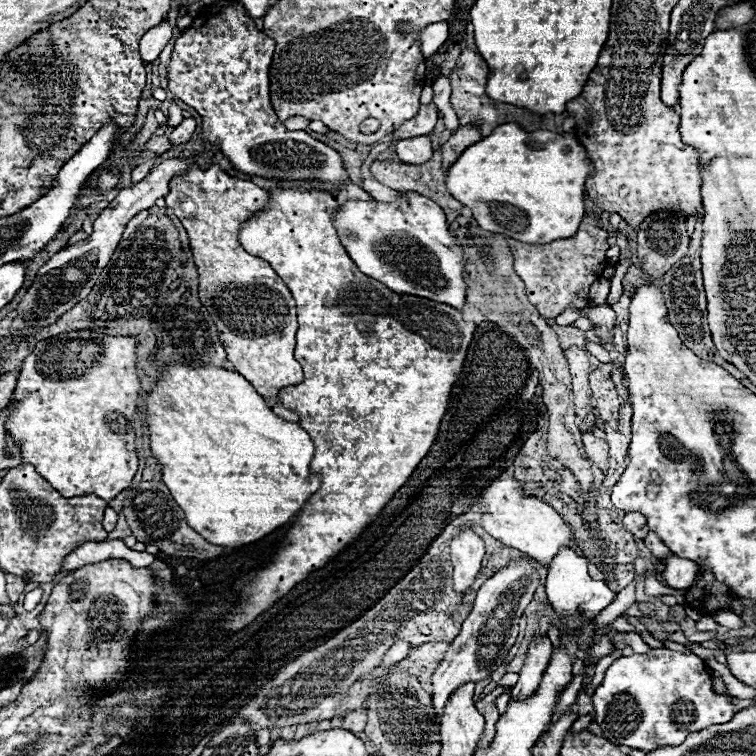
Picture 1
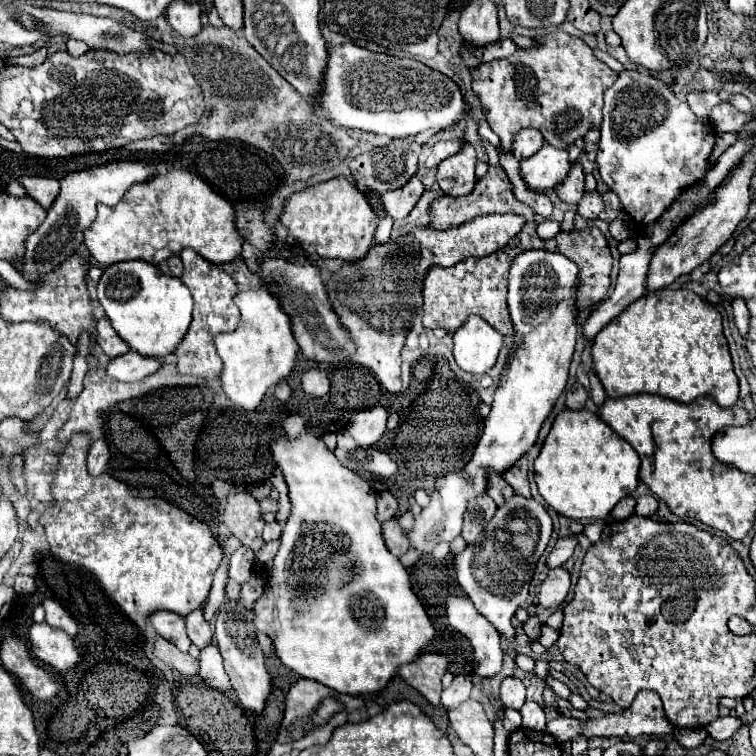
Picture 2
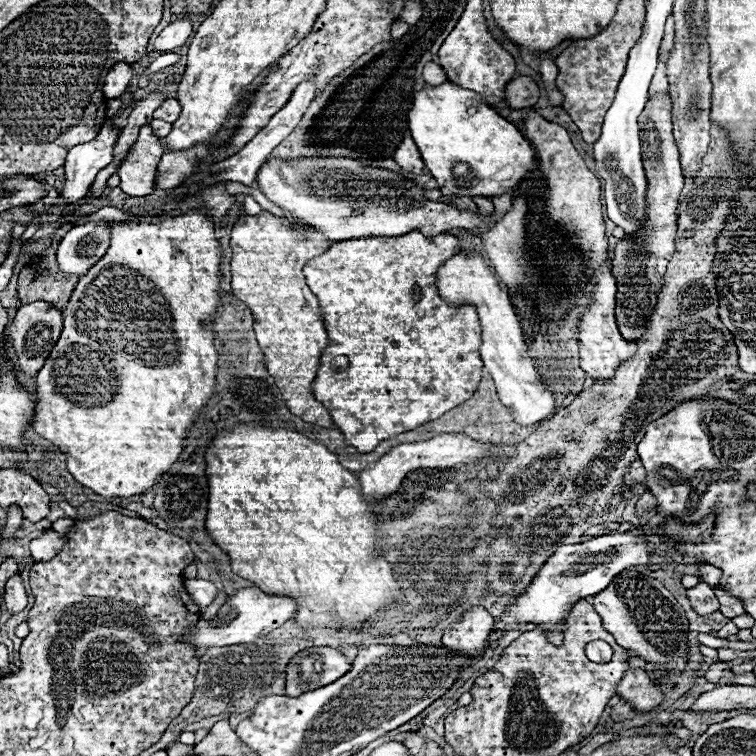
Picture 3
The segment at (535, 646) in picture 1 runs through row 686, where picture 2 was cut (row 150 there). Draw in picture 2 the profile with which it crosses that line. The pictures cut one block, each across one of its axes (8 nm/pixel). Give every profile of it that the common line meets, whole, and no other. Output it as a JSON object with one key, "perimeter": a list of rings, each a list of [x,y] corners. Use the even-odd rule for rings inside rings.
{"perimeter":[[[522,128],[516,134],[516,140],[512,144],[512,152],[514,152],[516,160],[524,160],[524,158],[536,154],[542,146],[544,146],[544,138],[540,136],[540,132],[536,132],[534,128]]]}

